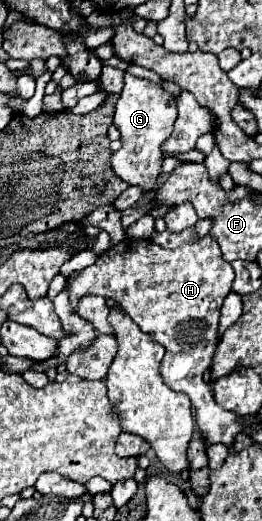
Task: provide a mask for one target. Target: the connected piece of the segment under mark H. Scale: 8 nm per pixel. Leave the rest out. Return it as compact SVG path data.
M206 235L206 237L192 237L192 241L188 241L188 243L182 243L180 247L176 247L176 249L164 249L164 247L160 247L160 245L156 245L156 243L150 243L150 241L136 241L136 239L124 239L124 241L120 241L118 245L112 245L106 253L102 253L100 257L98 257L98 261L94 263L94 265L90 265L90 267L86 267L86 269L82 269L80 271L80 275L78 277L74 277L74 279L70 279L68 281L68 289L70 289L70 301L72 301L72 307L74 307L74 311L76 311L76 303L78 303L78 299L82 297L82 295L100 295L100 297L110 297L110 299L114 299L122 309L126 309L128 311L128 315L140 325L140 329L142 331L146 331L146 333L150 333L152 337L154 337L154 341L158 341L164 349L166 349L166 355L164 355L164 359L162 359L162 365L160 365L160 373L162 373L162 379L164 379L164 383L170 387L170 389L174 389L174 391L180 391L180 393L186 393L188 397L190 397L190 401L192 401L192 407L196 409L196 423L198 423L198 427L200 427L200 433L204 435L204 439L208 441L208 443L224 443L224 445L230 445L232 441L234 441L234 435L236 433L240 433L242 429L244 429L244 425L238 425L236 423L236 419L238 419L238 415L232 415L228 409L222 409L216 401L214 401L214 395L212 395L212 389L210 389L210 385L206 385L204 381L202 381L202 375L204 375L204 371L208 371L210 367L212 367L212 359L214 359L214 351L216 351L216 345L218 345L218 327L220 327L220 307L222 307L222 301L224 301L224 297L230 293L230 287L232 287L232 281L234 281L234 269L230 267L230 263L226 263L224 259L222 259L222 251L220 251L220 247L218 247L218 243L214 241L214 239L210 239L210 235Z

